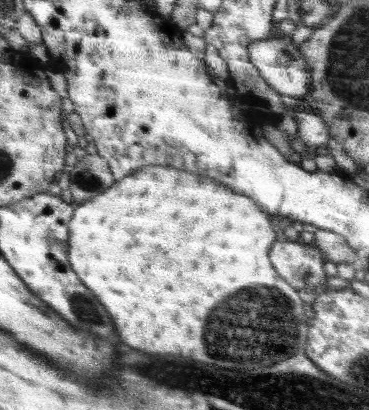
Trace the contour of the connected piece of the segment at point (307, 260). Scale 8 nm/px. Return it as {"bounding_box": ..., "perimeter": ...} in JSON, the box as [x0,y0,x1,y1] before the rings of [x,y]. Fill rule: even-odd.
{"bounding_box":[270,240,328,292],"perimeter":[[[276,240],[270,248],[274,270],[297,291],[324,292],[328,275],[324,271],[326,256],[312,243]]]}

